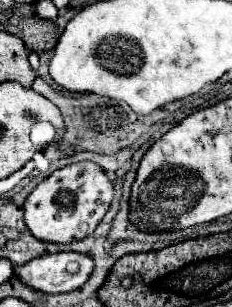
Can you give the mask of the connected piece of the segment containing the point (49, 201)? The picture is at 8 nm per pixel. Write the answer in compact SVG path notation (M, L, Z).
M76 162L44 178L24 202L24 222L30 234L44 242L70 244L94 232L114 196L114 184L94 162Z

